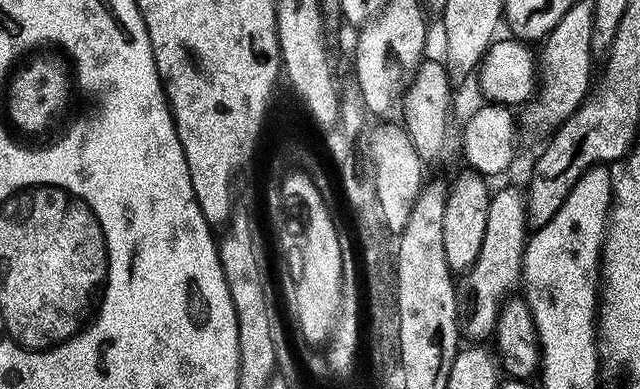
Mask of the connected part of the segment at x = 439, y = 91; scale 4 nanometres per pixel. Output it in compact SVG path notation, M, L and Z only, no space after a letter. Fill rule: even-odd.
M423 59L419 64L414 79L407 85L406 91L400 101L400 112L406 121L404 127L415 147L416 154L422 159L423 165L440 164L450 160L460 152L460 136L450 125L452 121L451 97L452 81L442 62Z

